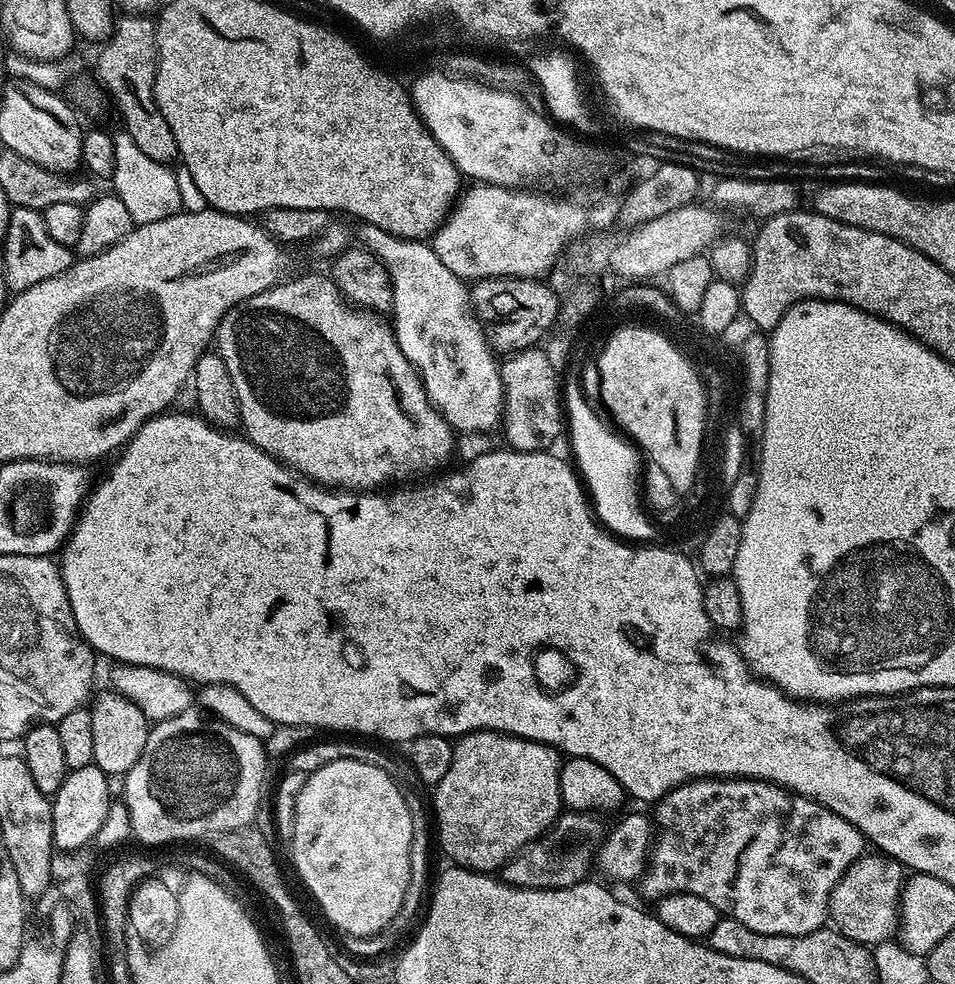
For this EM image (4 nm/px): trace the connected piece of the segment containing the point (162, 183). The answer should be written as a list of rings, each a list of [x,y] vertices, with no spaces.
[[[123,130],[112,132],[114,142],[114,170],[110,177],[114,194],[122,198],[126,210],[130,210],[130,218],[136,224],[149,224],[150,222],[162,222],[162,218],[170,218],[181,212],[180,195],[178,194],[178,182],[176,173],[171,167],[162,162],[154,162],[147,154],[142,154],[134,143],[134,138]]]

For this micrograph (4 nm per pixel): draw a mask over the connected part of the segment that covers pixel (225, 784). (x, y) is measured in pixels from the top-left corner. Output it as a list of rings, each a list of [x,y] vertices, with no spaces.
[[[189,710],[164,720],[160,723],[153,723],[148,730],[146,738],[146,750],[142,754],[142,758],[138,758],[138,762],[134,762],[134,766],[128,772],[124,773],[122,783],[124,783],[124,797],[122,803],[129,810],[129,820],[132,823],[132,835],[136,840],[140,839],[142,843],[148,846],[168,846],[170,845],[171,836],[180,836],[185,842],[188,842],[191,836],[196,832],[212,832],[217,829],[234,828],[236,825],[244,824],[244,821],[250,820],[252,812],[255,810],[257,800],[257,789],[260,786],[260,775],[269,771],[270,765],[264,757],[265,745],[250,734],[246,734],[237,728],[231,728],[223,722],[211,722],[207,724],[205,713],[200,710]]]

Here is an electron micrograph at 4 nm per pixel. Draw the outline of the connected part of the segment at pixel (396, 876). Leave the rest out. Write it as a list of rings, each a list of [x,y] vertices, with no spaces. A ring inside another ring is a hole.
[[[339,760],[326,762],[318,770],[307,773],[303,777],[304,785],[299,785],[295,793],[298,798],[298,810],[293,814],[296,824],[296,864],[304,875],[304,880],[311,885],[313,893],[318,895],[318,908],[324,911],[324,916],[336,928],[341,928],[341,933],[350,936],[374,936],[384,931],[388,923],[398,914],[402,902],[406,898],[406,886],[410,882],[410,854],[412,853],[412,813],[408,808],[408,800],[400,793],[398,785],[392,781],[393,773],[386,768],[379,768],[370,762],[361,760]]]

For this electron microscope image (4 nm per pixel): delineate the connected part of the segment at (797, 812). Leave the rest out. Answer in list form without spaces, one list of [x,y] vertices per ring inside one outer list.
[[[693,778],[686,784],[679,784],[672,792],[667,792],[661,800],[655,801],[654,808],[656,808],[655,819],[658,821],[658,847],[655,849],[653,856],[650,860],[650,865],[647,867],[643,877],[642,883],[644,888],[649,892],[653,898],[659,898],[661,896],[668,896],[671,892],[689,892],[690,894],[698,894],[698,898],[706,898],[706,902],[710,902],[710,906],[714,906],[720,911],[721,917],[729,920],[737,920],[742,922],[742,926],[750,926],[750,930],[754,930],[758,934],[786,934],[787,936],[805,936],[810,934],[814,930],[825,927],[826,921],[829,919],[828,915],[828,903],[830,902],[830,894],[834,890],[834,886],[842,878],[842,874],[846,874],[846,870],[850,867],[855,860],[860,859],[866,852],[866,841],[863,834],[853,826],[850,822],[846,822],[846,818],[842,818],[838,814],[831,812],[826,806],[822,806],[818,802],[814,802],[810,798],[805,796],[798,796],[794,792],[789,792],[786,788],[779,788],[776,784],[767,784],[765,780],[746,780],[743,778]]]

